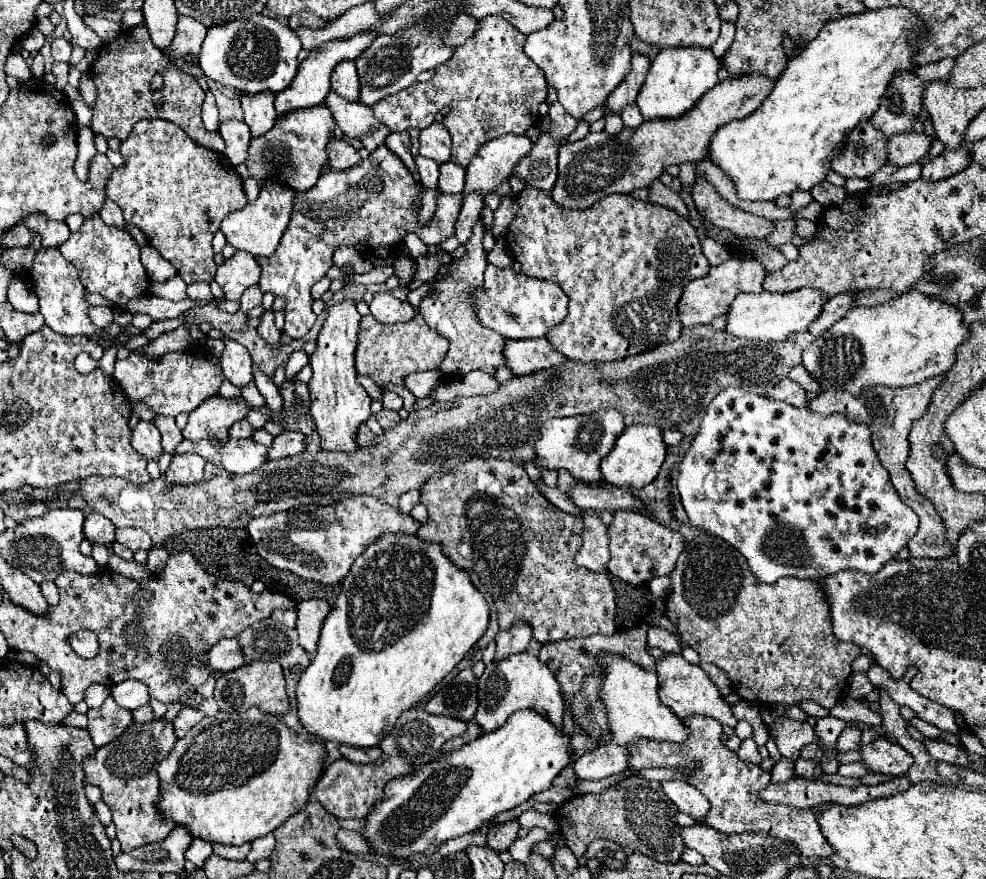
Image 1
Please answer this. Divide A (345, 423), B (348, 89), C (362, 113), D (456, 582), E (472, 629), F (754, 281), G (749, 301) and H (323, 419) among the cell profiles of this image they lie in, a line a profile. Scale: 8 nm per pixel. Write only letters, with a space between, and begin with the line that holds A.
A H
B
C
D E
F
G

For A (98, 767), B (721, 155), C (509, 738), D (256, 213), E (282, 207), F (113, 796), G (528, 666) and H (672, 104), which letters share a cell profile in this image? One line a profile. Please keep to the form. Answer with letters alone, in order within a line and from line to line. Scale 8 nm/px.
A F
B
C
D E
G
H

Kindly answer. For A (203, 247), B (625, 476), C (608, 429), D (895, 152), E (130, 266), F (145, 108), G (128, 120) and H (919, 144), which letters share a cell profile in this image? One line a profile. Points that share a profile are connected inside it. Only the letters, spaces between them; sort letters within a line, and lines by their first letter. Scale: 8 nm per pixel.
A
B
C
D H
E
F G

